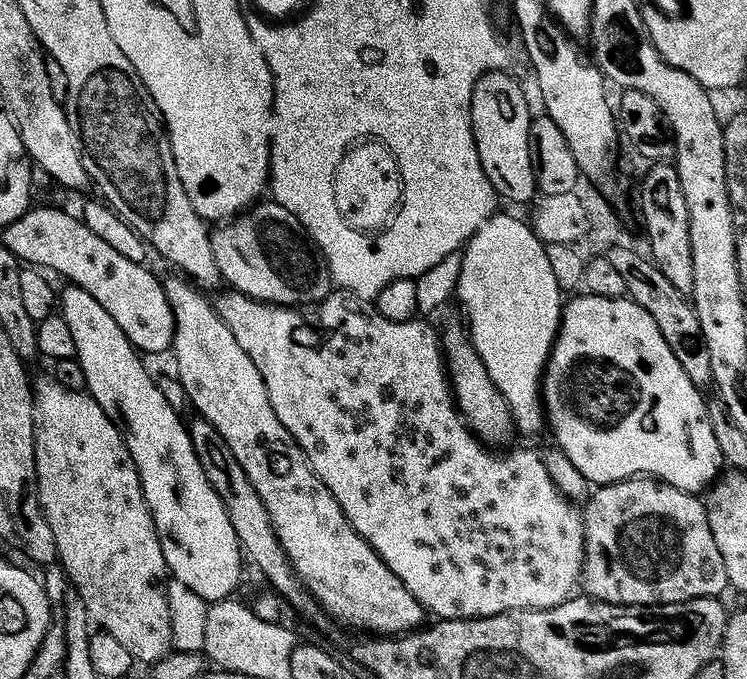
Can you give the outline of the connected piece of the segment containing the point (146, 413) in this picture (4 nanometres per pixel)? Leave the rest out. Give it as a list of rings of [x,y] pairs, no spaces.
[[[69,283],[65,287],[61,287],[58,292],[58,312],[63,316],[66,326],[70,326],[70,334],[74,334],[75,360],[81,364],[85,375],[85,389],[124,433],[130,458],[140,475],[140,485],[148,509],[152,511],[152,520],[156,523],[164,563],[171,579],[190,586],[190,590],[194,590],[194,594],[201,596],[205,602],[229,599],[235,593],[232,591],[240,584],[240,539],[238,534],[234,534],[234,526],[230,526],[230,514],[226,514],[214,486],[210,486],[198,462],[198,454],[194,454],[187,423],[181,413],[166,402],[154,380],[146,374],[141,353],[131,344],[117,322],[114,322],[109,311],[93,295],[76,284]]]

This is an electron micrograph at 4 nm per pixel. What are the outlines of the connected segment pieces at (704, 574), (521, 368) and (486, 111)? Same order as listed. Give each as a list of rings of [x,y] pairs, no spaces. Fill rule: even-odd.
[[[629,478],[616,480],[612,484],[601,484],[587,497],[582,508],[584,517],[584,570],[582,573],[582,588],[593,600],[600,600],[604,604],[677,604],[683,600],[693,600],[710,596],[719,597],[723,588],[729,587],[725,563],[722,554],[718,552],[717,543],[711,534],[707,521],[705,501],[699,495],[684,492],[672,484],[666,484],[655,478]]]
[[[492,215],[464,245],[461,274],[458,276],[454,296],[456,300],[460,299],[460,304],[468,315],[466,331],[470,343],[482,358],[490,374],[490,382],[494,382],[494,386],[508,403],[515,431],[532,436],[535,432],[543,433],[546,428],[542,403],[542,377],[544,365],[548,362],[552,344],[556,340],[556,331],[560,328],[562,290],[558,282],[554,282],[554,274],[550,271],[550,258],[546,258],[545,242],[518,217],[500,215]]]
[[[497,70],[484,72],[478,77],[470,98],[470,118],[478,159],[490,186],[494,186],[501,201],[513,200],[516,204],[524,204],[538,196],[528,141],[534,112],[528,109],[524,92],[510,73],[508,70]]]

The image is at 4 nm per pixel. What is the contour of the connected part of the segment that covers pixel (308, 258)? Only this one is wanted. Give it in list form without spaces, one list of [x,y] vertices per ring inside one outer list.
[[[271,198],[261,199],[251,208],[233,216],[231,220],[223,221],[219,226],[213,227],[211,233],[214,262],[218,262],[223,283],[225,285],[228,283],[229,289],[260,300],[263,304],[285,306],[304,306],[300,304],[316,306],[333,291],[332,275],[322,250],[310,238],[302,222],[298,222],[298,218],[290,214],[286,206],[276,203]]]

